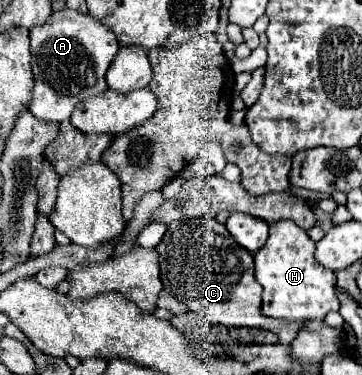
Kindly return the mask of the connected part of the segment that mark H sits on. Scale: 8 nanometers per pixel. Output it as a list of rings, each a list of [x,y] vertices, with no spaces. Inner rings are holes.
[[[281,219],[269,225],[269,239],[255,253],[255,279],[263,287],[263,313],[267,317],[307,321],[325,319],[329,311],[339,311],[335,273],[317,263],[313,253],[315,241],[293,221]]]

